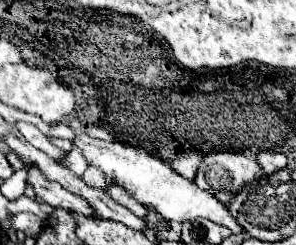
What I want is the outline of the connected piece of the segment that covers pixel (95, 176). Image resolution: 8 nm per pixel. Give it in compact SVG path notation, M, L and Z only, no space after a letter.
M89 166L85 172L85 184L97 190L107 190L113 182L103 174L103 170L99 170L97 166Z

